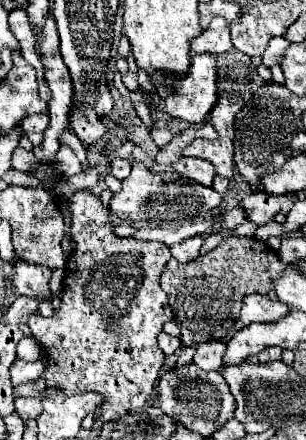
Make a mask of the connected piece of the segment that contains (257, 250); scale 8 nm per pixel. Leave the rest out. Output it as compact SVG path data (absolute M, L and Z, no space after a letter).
M226 237L216 249L190 263L170 259L160 275L160 287L168 293L174 323L180 327L184 345L198 345L204 341L224 341L234 327L240 313L242 299L248 293L268 295L274 289L272 281L280 277L286 263L256 237Z

